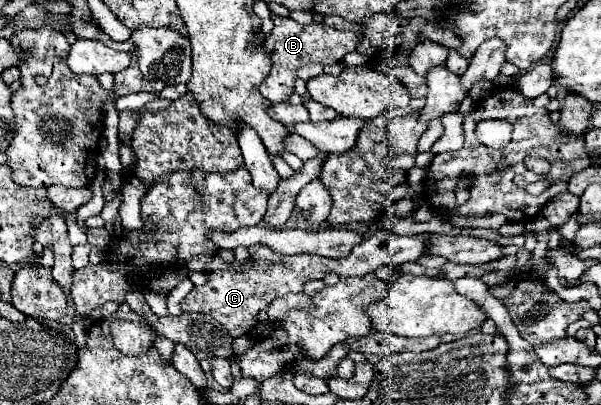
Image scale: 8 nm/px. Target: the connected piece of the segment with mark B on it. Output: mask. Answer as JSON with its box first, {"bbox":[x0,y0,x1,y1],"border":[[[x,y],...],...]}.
{"bbox":[259,16,361,102],"border":[[[273,16],[273,22],[275,22],[275,28],[265,38],[265,54],[271,58],[273,66],[271,66],[269,76],[259,86],[259,92],[271,102],[289,100],[289,96],[295,92],[297,70],[301,66],[309,62],[323,62],[323,64],[339,62],[347,52],[357,50],[361,42],[361,33],[337,30],[329,24],[317,24],[317,22],[299,24],[291,18],[281,18],[281,16]]]}

